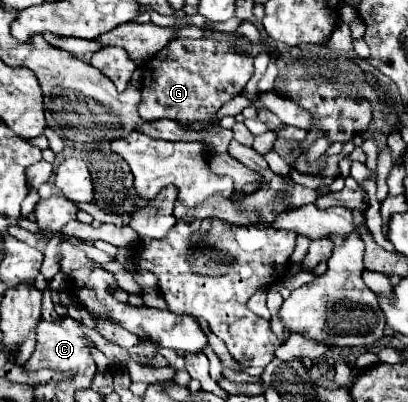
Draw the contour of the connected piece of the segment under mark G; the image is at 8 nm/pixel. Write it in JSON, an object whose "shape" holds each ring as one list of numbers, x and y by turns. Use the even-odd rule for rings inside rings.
{"shape":[[178,38,146,64,138,114,146,122,162,118,172,118,180,124,206,120,214,116,224,102,238,96,252,74,254,60,248,56,248,52,238,50,234,42,214,38]]}

